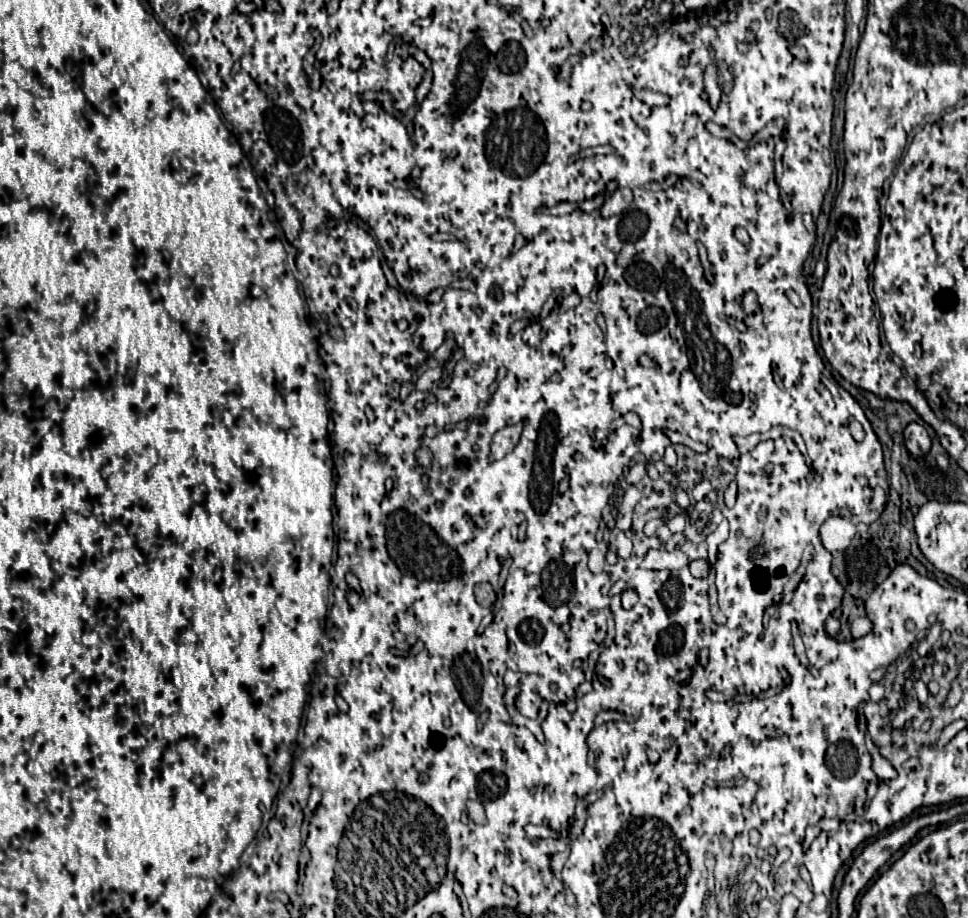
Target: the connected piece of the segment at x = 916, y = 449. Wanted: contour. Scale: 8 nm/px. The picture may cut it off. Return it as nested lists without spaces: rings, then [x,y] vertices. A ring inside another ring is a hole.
[[[917,422],[907,424],[903,436],[905,436],[905,446],[907,446],[907,450],[909,450],[911,456],[917,458],[917,456],[925,456],[925,454],[929,452],[929,448],[931,448],[929,434],[927,434],[927,430],[925,430],[923,426],[919,426]]]

